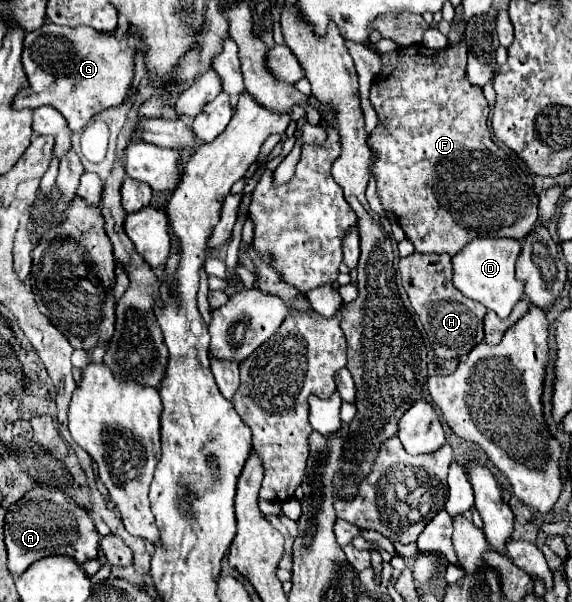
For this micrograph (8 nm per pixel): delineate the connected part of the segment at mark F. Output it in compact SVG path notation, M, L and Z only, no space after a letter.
M457 44L457 46L449 46L443 50L431 50L427 46L409 46L409 48L397 48L395 52L389 54L381 54L383 60L383 68L381 74L377 76L377 82L371 84L371 104L377 110L381 124L373 130L373 148L379 152L379 160L375 164L375 174L377 174L377 194L379 200L383 204L383 208L387 212L397 214L397 222L403 228L405 236L413 242L417 252L423 254L457 254L465 244L469 244L473 238L515 238L515 240L523 240L523 236L527 236L527 232L535 230L535 224L539 220L539 194L535 190L533 178L535 174L527 168L527 164L523 164L523 160L519 160L519 156L515 156L515 152L511 150L503 150L499 148L493 140L491 140L491 132L487 130L487 116L489 116L489 104L483 96L483 90L479 90L477 86L469 84L467 76L465 76L465 66L467 66L467 46L465 44Z

